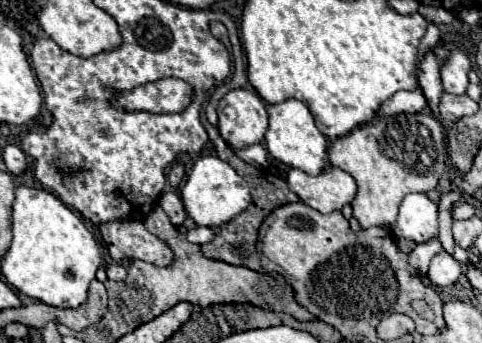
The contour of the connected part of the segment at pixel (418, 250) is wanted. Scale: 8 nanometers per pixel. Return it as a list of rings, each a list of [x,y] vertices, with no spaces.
[[[433,238],[433,240],[429,240],[429,242],[423,242],[423,244],[417,244],[415,250],[413,250],[411,256],[409,256],[409,264],[411,264],[415,270],[419,270],[421,274],[425,274],[427,268],[429,268],[431,258],[433,258],[439,250],[441,250],[441,242],[439,242],[437,238]]]

